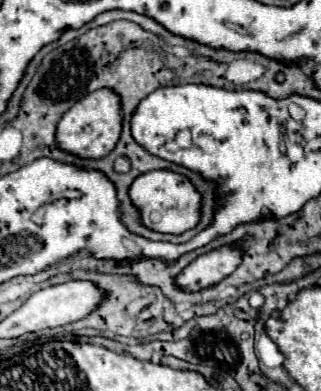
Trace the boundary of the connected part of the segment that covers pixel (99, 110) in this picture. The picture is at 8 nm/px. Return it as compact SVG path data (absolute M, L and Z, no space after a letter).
M108 87L96 89L84 95L82 99L78 99L58 123L56 139L60 139L60 147L64 147L64 151L72 151L74 155L88 157L88 159L100 159L108 155L116 147L122 133L122 103L120 101L122 101L120 95Z

